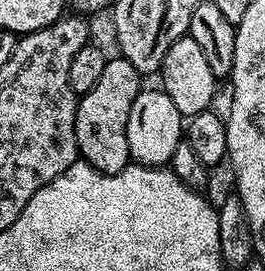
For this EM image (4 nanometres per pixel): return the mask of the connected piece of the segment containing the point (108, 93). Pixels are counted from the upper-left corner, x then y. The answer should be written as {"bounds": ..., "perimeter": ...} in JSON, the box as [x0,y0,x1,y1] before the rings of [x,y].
{"bounds":[74,57,144,175],"perimeter":[[[110,57],[106,60],[104,74],[101,75],[100,81],[96,81],[96,85],[92,85],[92,89],[88,89],[88,93],[78,99],[78,112],[74,122],[78,154],[97,171],[115,175],[131,162],[128,149],[128,113],[132,113],[132,101],[136,101],[139,91],[143,90],[142,82],[144,82],[143,76],[127,59]]]}

